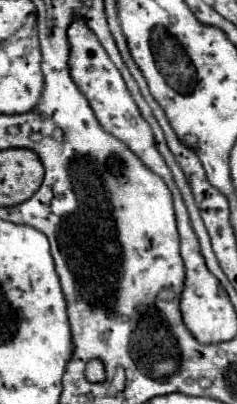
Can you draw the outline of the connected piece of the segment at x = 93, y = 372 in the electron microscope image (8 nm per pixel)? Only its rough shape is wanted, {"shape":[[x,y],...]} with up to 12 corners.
{"shape":[[90,360],[86,378],[90,382],[104,380],[104,366],[100,360]]}

